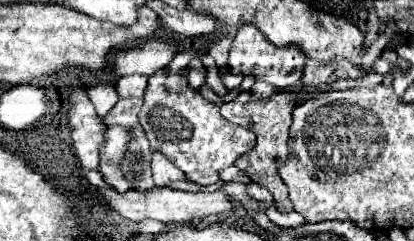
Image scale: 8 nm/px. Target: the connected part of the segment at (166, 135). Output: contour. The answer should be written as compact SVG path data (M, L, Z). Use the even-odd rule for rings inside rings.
M189 68L179 72L161 70L149 76L139 122L149 136L153 150L165 152L191 182L209 186L219 182L219 172L223 168L231 166L241 154L251 150L255 136L247 128L225 120L215 102L205 100L199 90L189 86L187 72Z

